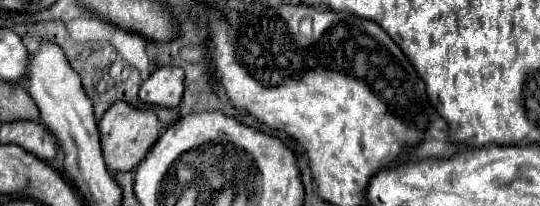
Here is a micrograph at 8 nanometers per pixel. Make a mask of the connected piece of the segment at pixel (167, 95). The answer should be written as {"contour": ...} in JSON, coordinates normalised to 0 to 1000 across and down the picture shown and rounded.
{"contour":[[[322,316],[289,335],[259,422],[259,481],[296,519],[326,519],[341,451],[341,345]]]}

